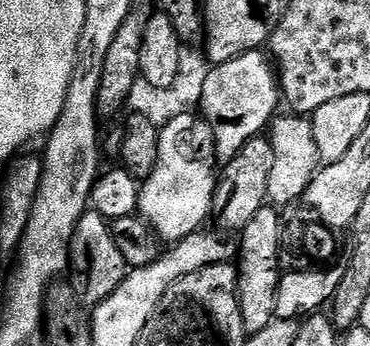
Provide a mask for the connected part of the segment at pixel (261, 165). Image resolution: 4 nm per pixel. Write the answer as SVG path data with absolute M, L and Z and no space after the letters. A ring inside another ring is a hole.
M265 136L247 140L247 144L243 144L243 148L239 148L236 156L230 162L224 163L213 193L211 211L212 221L217 221L216 225L222 231L240 232L247 224L247 220L251 220L251 216L255 216L255 212L259 212L259 208L266 205L269 197L271 168L275 168L275 148L272 141Z

